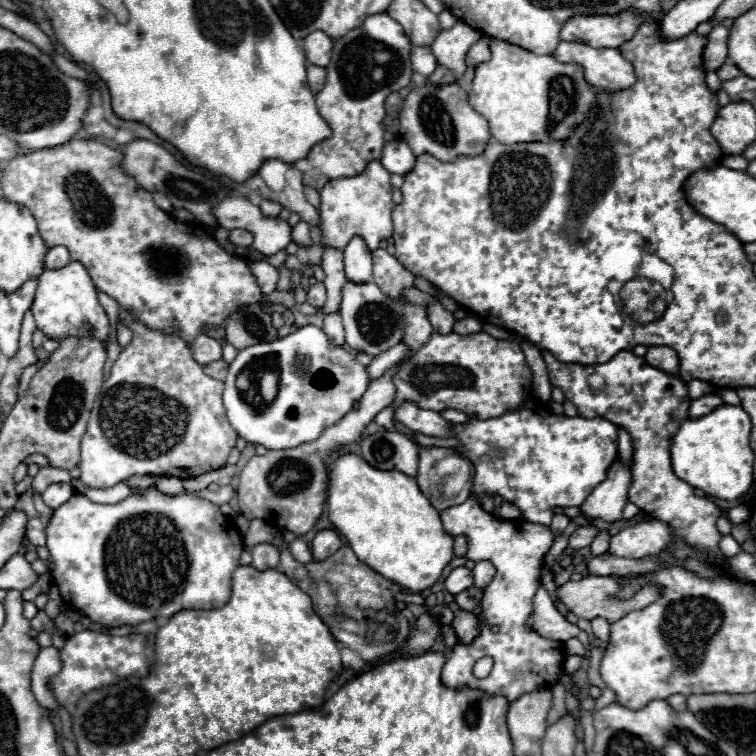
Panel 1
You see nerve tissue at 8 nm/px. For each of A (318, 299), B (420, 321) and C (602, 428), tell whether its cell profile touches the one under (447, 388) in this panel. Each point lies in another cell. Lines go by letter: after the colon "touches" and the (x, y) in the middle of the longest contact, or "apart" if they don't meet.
A: apart
B: touches (423, 343)
C: touches (500, 415)

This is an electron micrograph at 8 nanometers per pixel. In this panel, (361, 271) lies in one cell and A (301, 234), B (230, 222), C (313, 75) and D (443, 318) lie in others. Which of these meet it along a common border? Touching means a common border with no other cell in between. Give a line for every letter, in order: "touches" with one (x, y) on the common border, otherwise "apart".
A: apart
B: apart
C: apart
D: apart

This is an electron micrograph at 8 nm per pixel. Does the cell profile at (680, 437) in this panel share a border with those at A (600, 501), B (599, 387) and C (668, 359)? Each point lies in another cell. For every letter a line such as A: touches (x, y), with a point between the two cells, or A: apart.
A: apart
B: touches (671, 459)
C: apart

